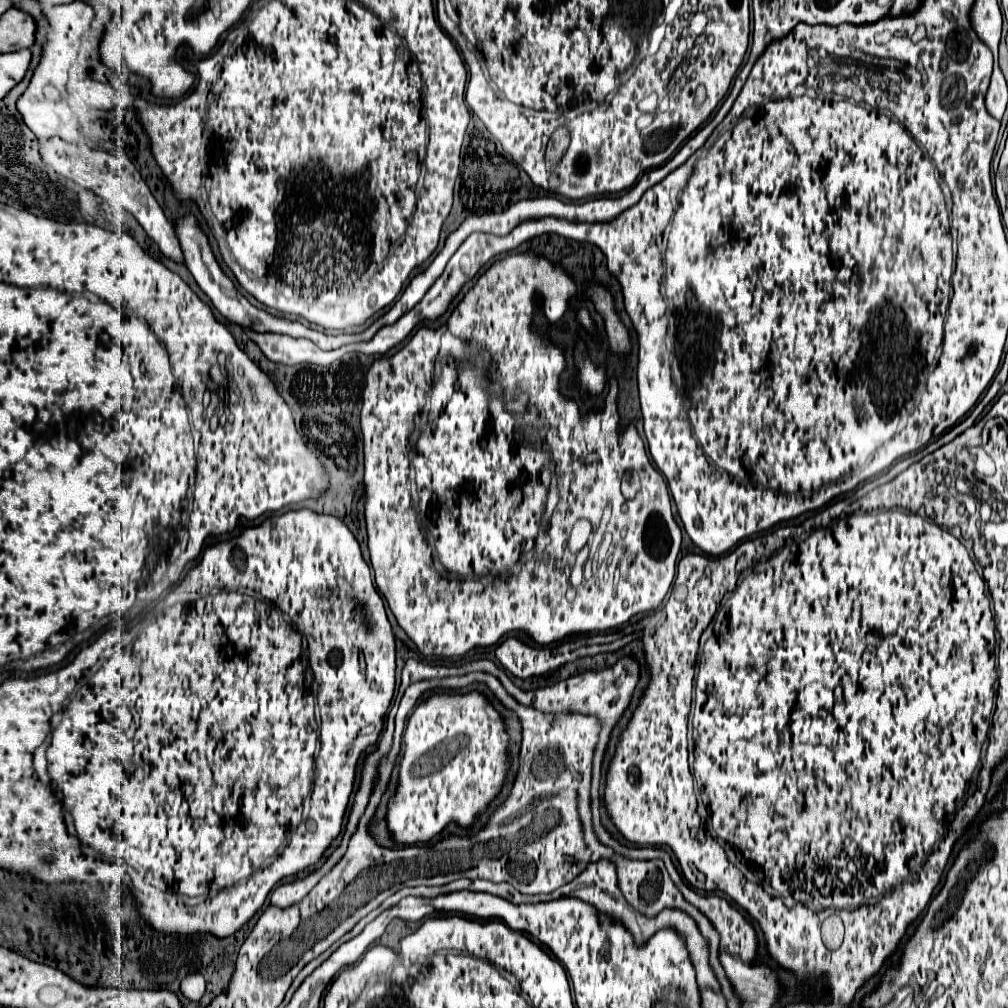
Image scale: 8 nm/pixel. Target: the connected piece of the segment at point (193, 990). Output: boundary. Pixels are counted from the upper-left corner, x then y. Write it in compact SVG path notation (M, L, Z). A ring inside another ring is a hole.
M192 973L186 976L180 984L180 992L188 998L188 1000L194 1000L198 1002L202 996L204 996L206 982L204 977L198 973Z

